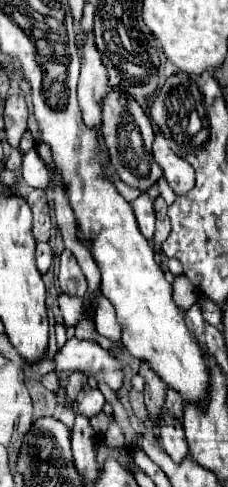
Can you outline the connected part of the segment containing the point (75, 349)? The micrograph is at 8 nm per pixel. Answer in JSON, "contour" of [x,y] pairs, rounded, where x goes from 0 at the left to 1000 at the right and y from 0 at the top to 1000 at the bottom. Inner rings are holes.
{"contour":[[[333,692],[298,696],[289,708],[246,721],[237,749],[246,749],[237,766],[254,770],[263,782],[289,782],[325,762],[360,762],[386,774],[465,786],[491,803],[518,803],[544,778],[535,754],[482,721],[447,717],[412,700]]]}

